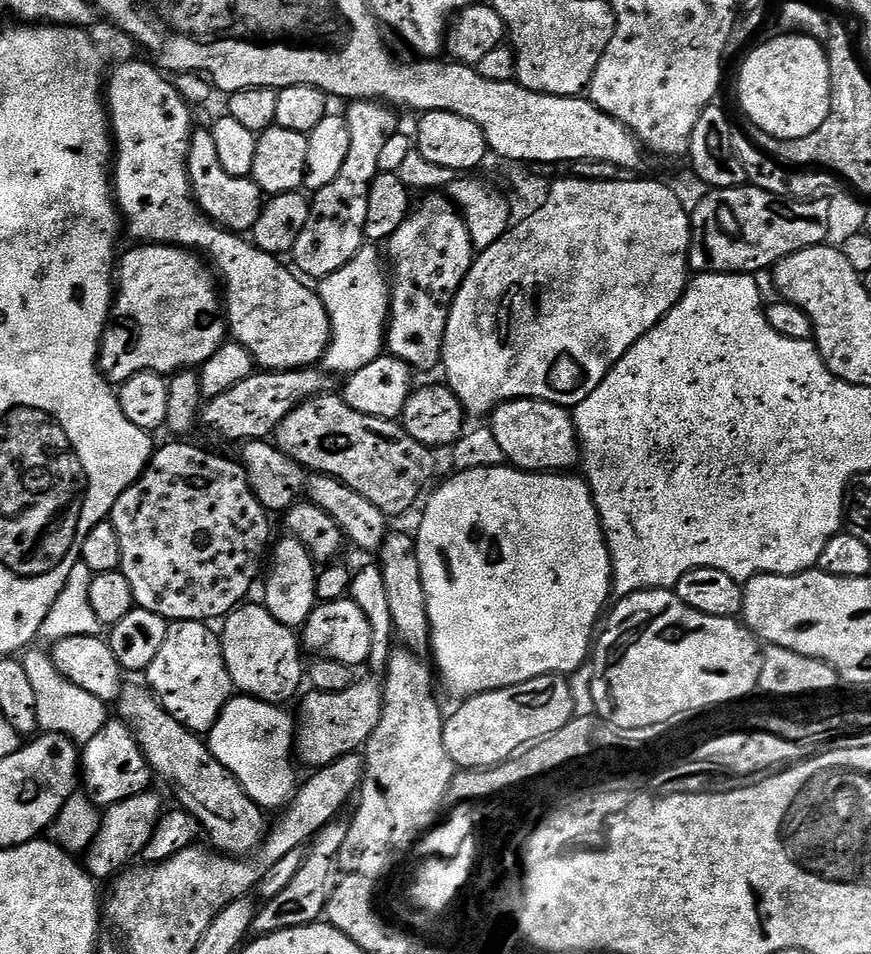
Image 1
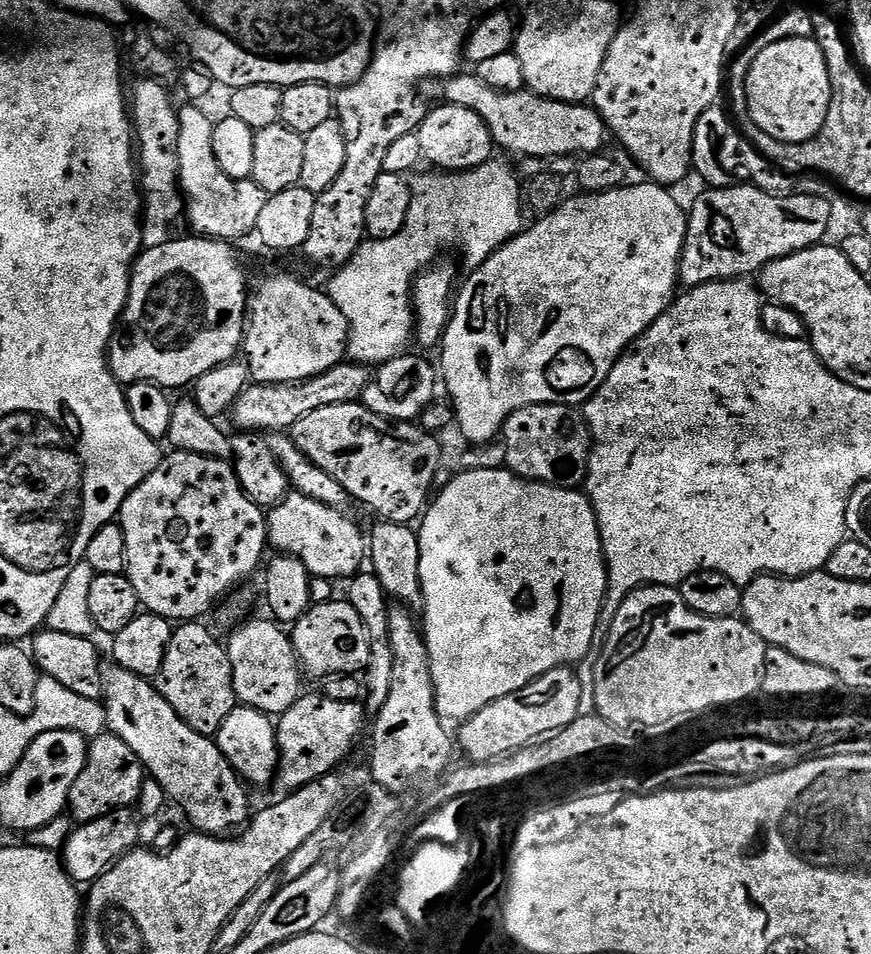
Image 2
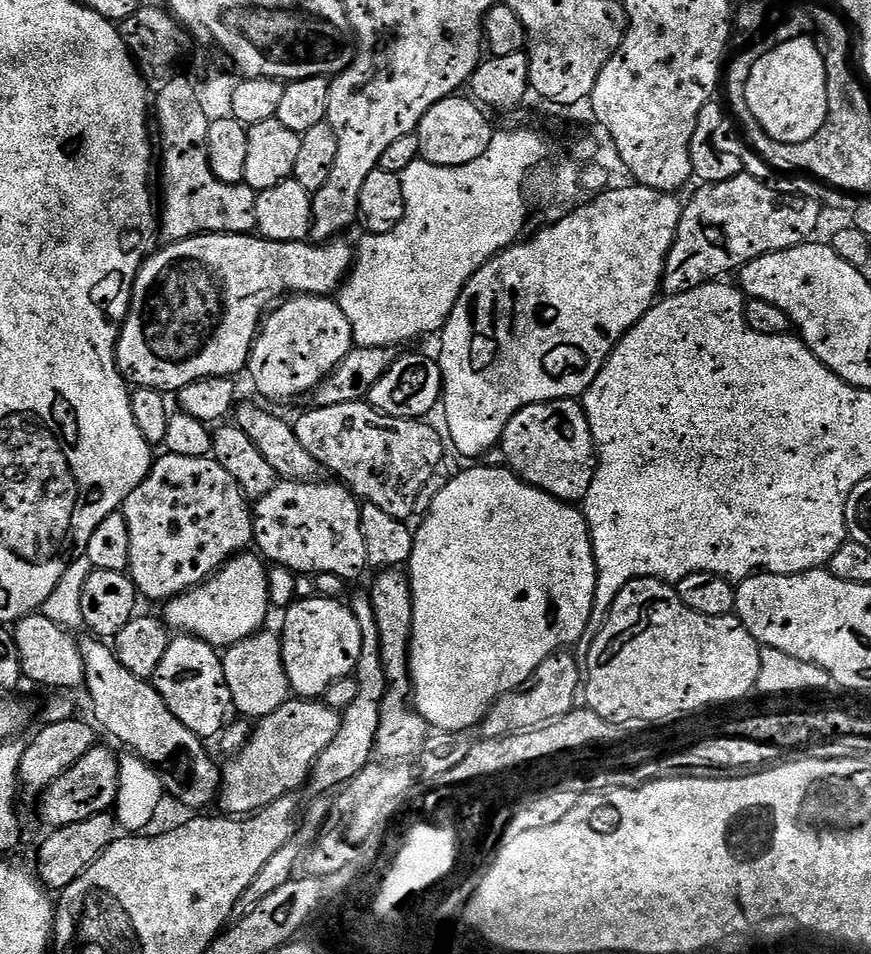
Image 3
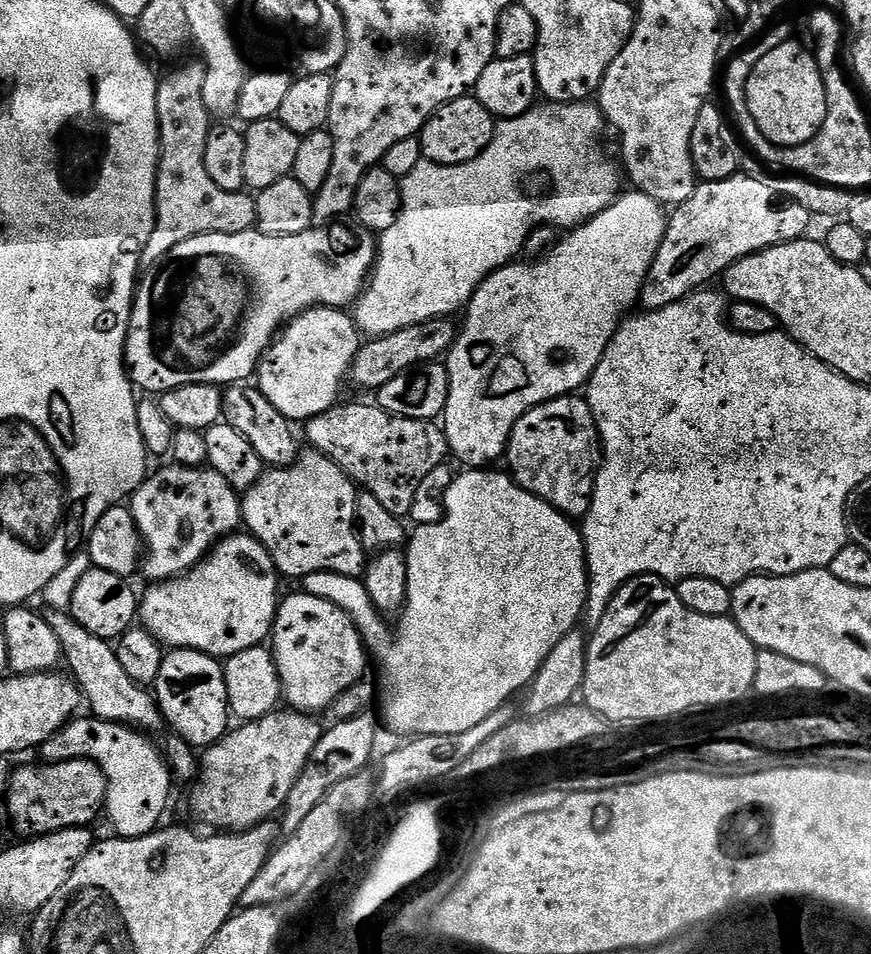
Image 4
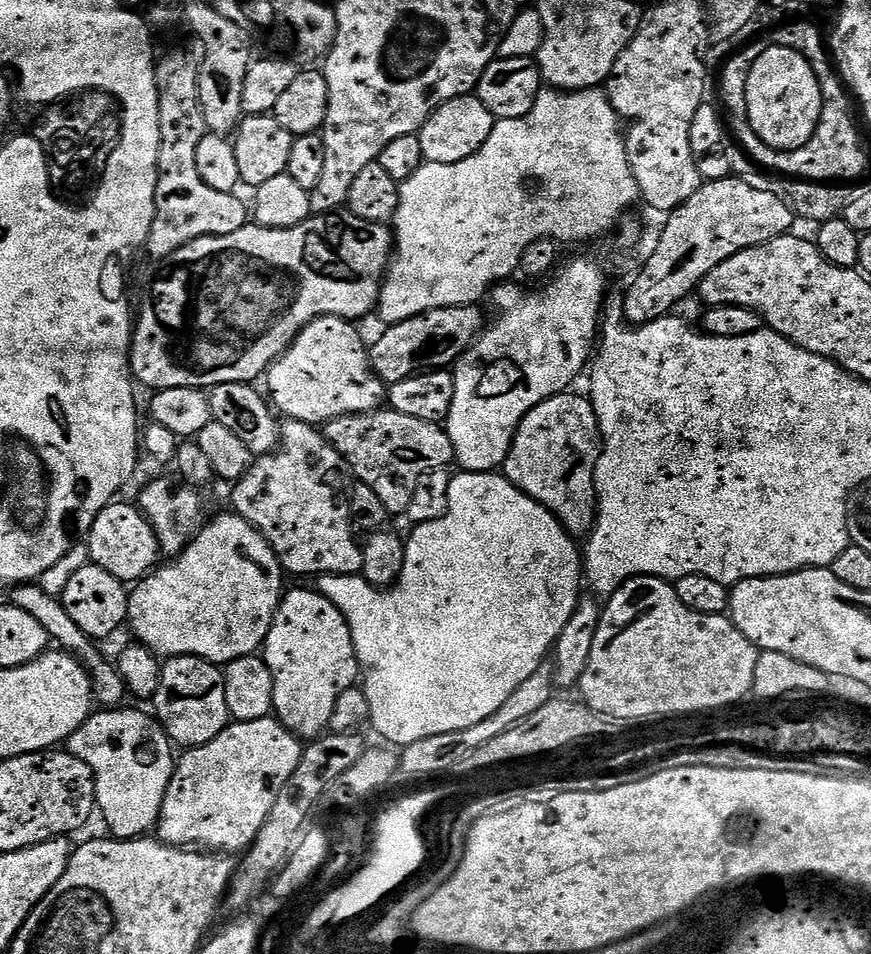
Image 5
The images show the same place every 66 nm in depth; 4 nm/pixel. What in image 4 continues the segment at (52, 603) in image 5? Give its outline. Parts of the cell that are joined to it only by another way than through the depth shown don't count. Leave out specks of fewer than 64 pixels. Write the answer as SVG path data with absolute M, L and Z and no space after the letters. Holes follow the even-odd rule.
M48 610L43 613L43 617L50 626L50 630L54 630L54 634L58 634L63 663L65 665L68 663L69 670L67 669L67 671L70 673L71 679L76 681L87 707L88 704L92 707L91 715L95 719L126 724L129 728L143 730L148 734L153 734L152 732L165 727L164 715L156 705L155 695L147 687L136 684L134 678L130 678L130 674L126 674L122 662L118 662L115 647L109 641L98 638L98 634L90 634L90 630L86 630L86 626L79 624L67 611Z

